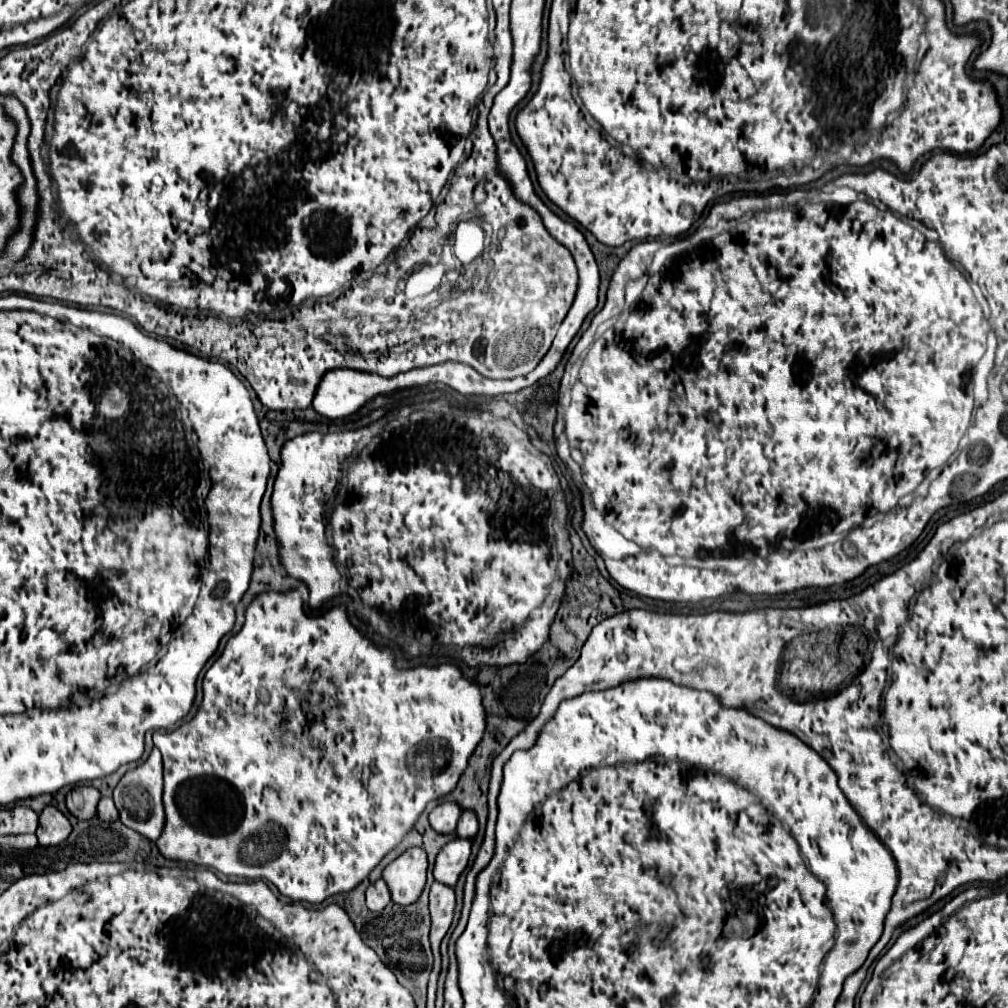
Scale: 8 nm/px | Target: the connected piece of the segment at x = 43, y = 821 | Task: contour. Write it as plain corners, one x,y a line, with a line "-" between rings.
46,806
40,814
40,826
38,826
38,842
40,846
56,846
64,842
72,832
72,826
68,818
54,806

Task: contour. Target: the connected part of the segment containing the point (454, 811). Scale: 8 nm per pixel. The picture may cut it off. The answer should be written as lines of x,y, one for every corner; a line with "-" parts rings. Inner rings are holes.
442,802
430,812
430,824
440,834
452,834
456,830
456,822
462,814
462,808
456,802

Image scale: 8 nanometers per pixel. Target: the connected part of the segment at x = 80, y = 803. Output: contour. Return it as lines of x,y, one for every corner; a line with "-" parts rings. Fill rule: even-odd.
78,786
66,796
66,806
68,810
78,818
78,820
90,820
96,816
96,806
100,800
100,792
92,786

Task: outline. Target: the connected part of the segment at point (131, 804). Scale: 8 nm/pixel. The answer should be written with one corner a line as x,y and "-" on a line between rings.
154,748
148,760
140,764
138,768
128,770
114,790
114,804
118,804
122,824
140,832
148,840
158,840
164,830
166,814
162,806
162,788
164,788
162,786
162,758
160,758
160,750

